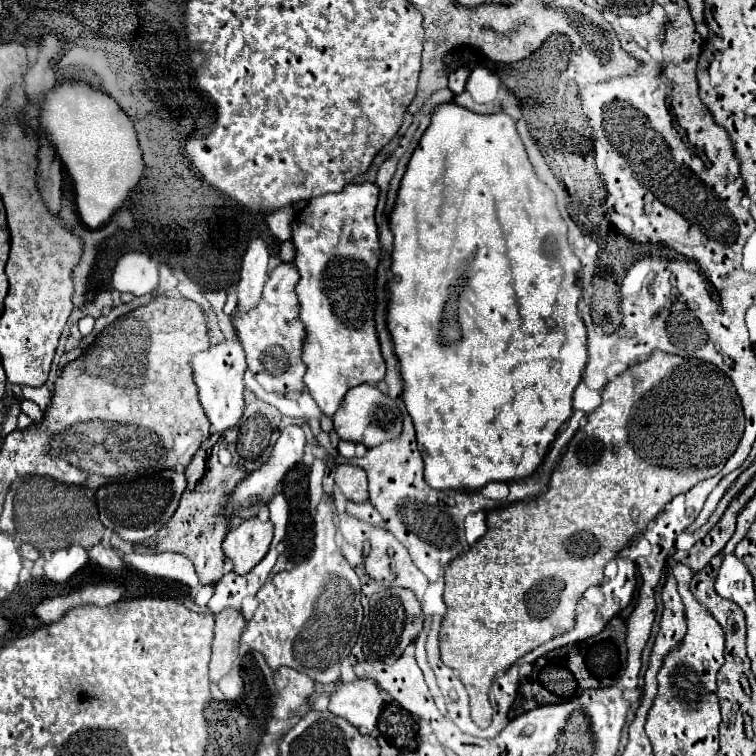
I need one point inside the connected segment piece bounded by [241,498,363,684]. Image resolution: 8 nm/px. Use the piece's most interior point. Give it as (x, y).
(304, 620)

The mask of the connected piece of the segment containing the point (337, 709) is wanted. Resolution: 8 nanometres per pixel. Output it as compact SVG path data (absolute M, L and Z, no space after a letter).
M357 680L351 684L337 684L327 710L339 718L347 718L361 734L371 734L383 704L385 700L373 680Z

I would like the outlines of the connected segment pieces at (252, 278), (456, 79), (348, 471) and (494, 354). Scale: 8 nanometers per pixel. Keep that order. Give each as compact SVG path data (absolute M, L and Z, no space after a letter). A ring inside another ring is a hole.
M261 236L251 238L247 252L243 256L241 280L237 284L237 296L239 296L237 306L241 310L249 310L259 302L263 284L267 280L267 260L269 260L267 242Z
M467 66L457 68L457 70L449 76L449 88L451 88L455 94L461 94L461 92L465 90L467 76L469 76L469 68L467 68Z
M339 464L335 470L335 484L337 490L345 494L347 500L363 502L367 500L367 474L359 466L353 464Z
M447 102L445 106L437 106L431 116L429 128L421 136L419 146L407 164L407 172L401 180L397 202L389 216L389 228L395 240L391 252L393 278L389 280L391 300L387 308L389 312L387 326L393 336L395 354L401 364L401 378L405 382L403 402L413 420L417 432L417 446L425 462L425 482L435 490L457 490L457 488L479 490L495 480L513 482L531 476L535 468L543 462L549 444L557 436L557 430L563 426L563 422L567 422L567 418L573 412L571 394L579 384L581 372L587 362L587 332L583 320L577 314L577 302L581 298L581 284L579 284L581 262L573 254L567 242L567 224L557 210L555 194L535 176L533 166L523 148L523 142L515 130L513 118L507 116L505 112L475 114L453 102ZM525 358L529 358L529 376L527 372L525 376L523 374L515 376L517 370L515 366L519 366L519 362L525 362ZM507 398L513 398L513 402L519 404L511 406Z

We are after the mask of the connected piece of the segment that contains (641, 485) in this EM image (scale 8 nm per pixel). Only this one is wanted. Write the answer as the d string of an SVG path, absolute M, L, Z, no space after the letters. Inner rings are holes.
M659 350L657 372L647 370L643 364L645 362L629 366L621 376L607 382L601 392L601 406L587 416L587 426L577 430L567 444L567 452L553 468L547 492L535 496L531 502L511 502L487 512L487 532L445 568L443 602L447 612L439 634L441 660L459 672L471 696L471 718L481 728L487 728L491 722L493 710L487 700L487 690L495 670L507 670L527 652L571 630L577 600L589 586L603 582L605 564L613 560L631 538L641 534L669 500L685 494L699 480L715 476L737 448L745 426L737 422L737 406L715 406L715 378L711 378L709 362L681 358L679 368L677 356ZM693 386L695 390L699 386L699 394L705 398L705 410L693 410ZM619 416L627 416L627 422L621 424Z

